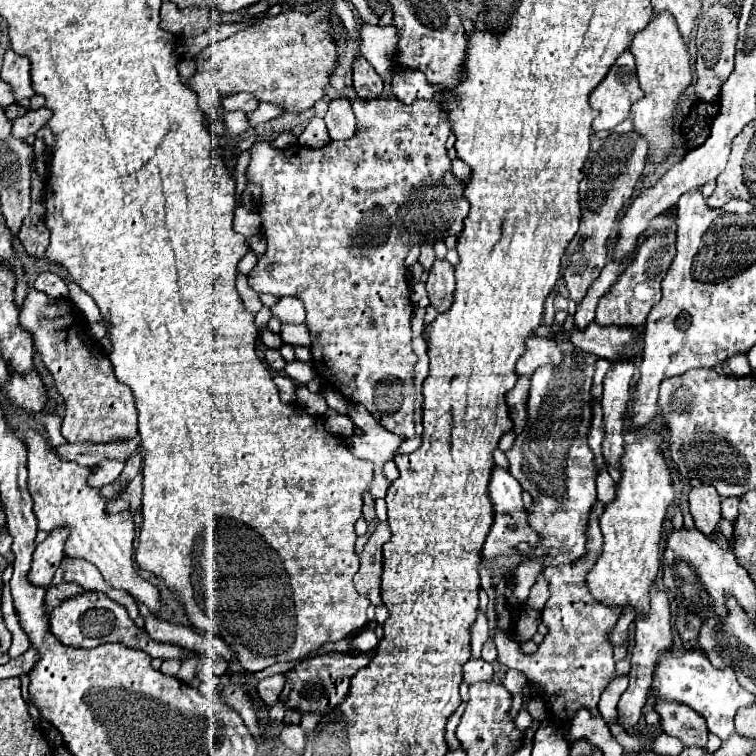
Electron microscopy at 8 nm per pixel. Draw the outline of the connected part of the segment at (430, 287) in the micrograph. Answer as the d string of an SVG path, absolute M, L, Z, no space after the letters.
M435 261L433 269L429 271L429 279L425 283L431 305L445 313L449 311L453 303L453 291L455 291L455 277L453 277L453 265L449 261Z

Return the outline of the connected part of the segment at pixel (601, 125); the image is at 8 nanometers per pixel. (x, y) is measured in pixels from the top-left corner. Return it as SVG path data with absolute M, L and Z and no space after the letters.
M625 51L589 97L591 107L601 111L601 117L593 121L593 131L609 131L623 123L631 113L631 105L641 97L635 57L631 51Z

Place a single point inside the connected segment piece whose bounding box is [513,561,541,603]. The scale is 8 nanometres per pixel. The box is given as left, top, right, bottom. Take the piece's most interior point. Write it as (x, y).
(524, 574)

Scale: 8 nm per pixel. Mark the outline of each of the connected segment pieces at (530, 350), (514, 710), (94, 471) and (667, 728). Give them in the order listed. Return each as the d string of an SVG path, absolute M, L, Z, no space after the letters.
M531 335L531 337L527 337L527 349L525 349L523 357L517 361L515 371L517 371L517 375L531 377L537 367L543 367L549 363L559 365L561 359L563 359L563 353L553 339Z
M509 669L505 675L503 685L511 692L513 703L511 706L510 716L515 718L523 702L523 688L528 683L523 673L515 669Z
M103 459L99 461L97 465L89 467L91 469L91 475L89 475L89 485L93 487L103 487L107 483L113 483L121 471L123 471L125 463L119 461L119 459Z
M657 701L655 709L661 717L661 727L667 735L677 737L685 747L703 747L707 743L707 725L705 719L677 701Z

